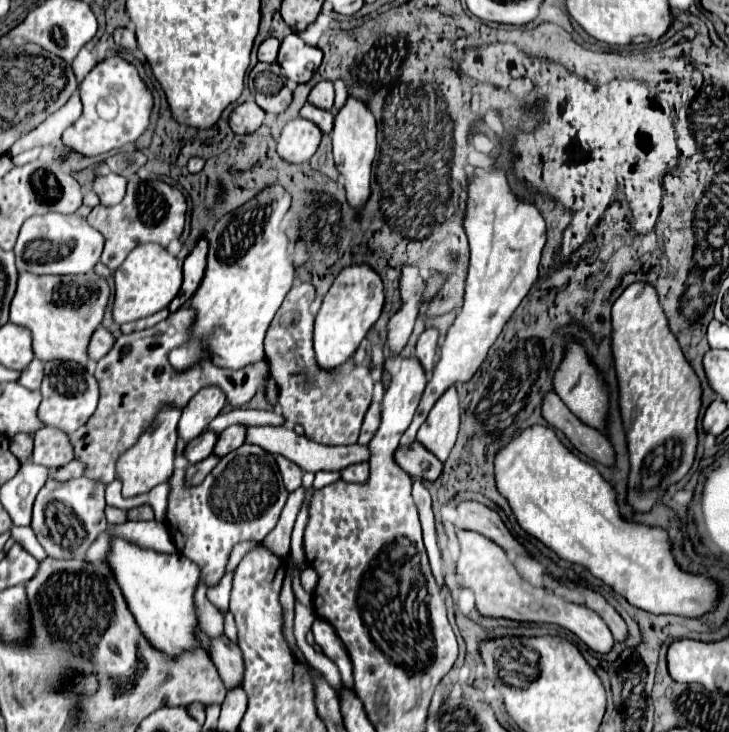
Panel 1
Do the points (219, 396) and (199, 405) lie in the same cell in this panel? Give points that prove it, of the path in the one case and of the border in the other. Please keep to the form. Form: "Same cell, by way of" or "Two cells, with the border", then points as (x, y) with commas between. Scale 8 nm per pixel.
Same cell, by way of (209, 403)

